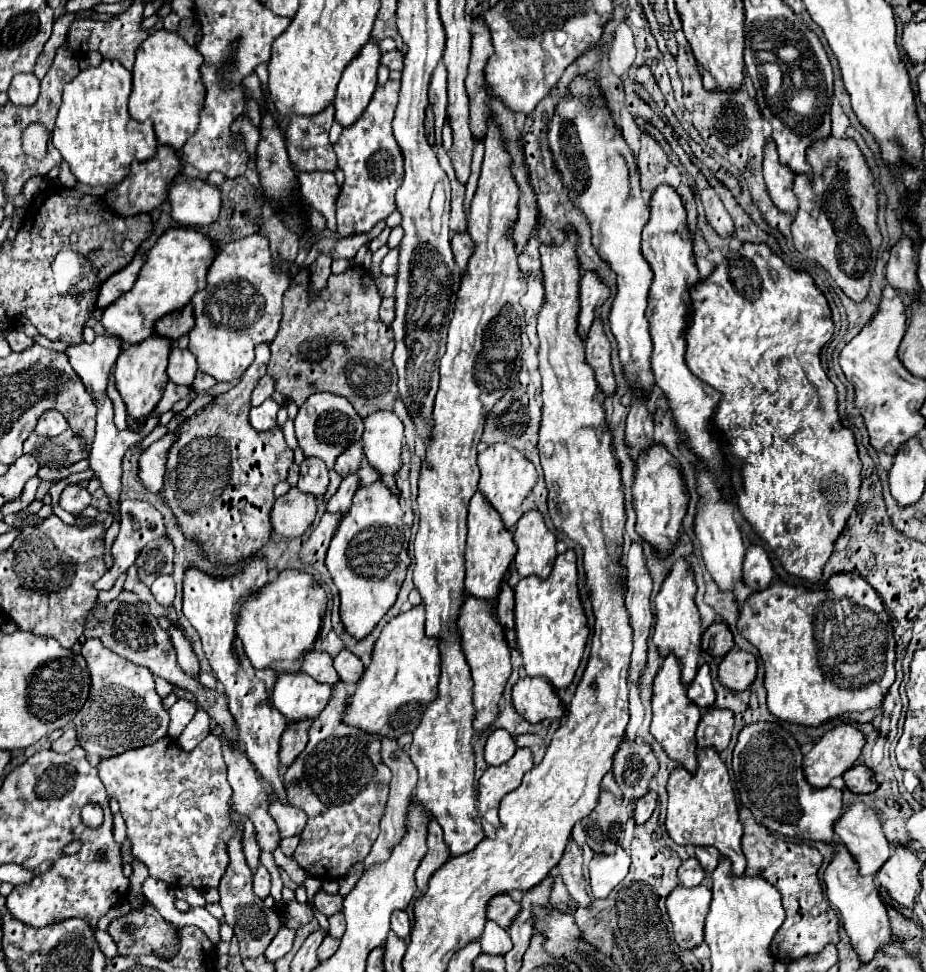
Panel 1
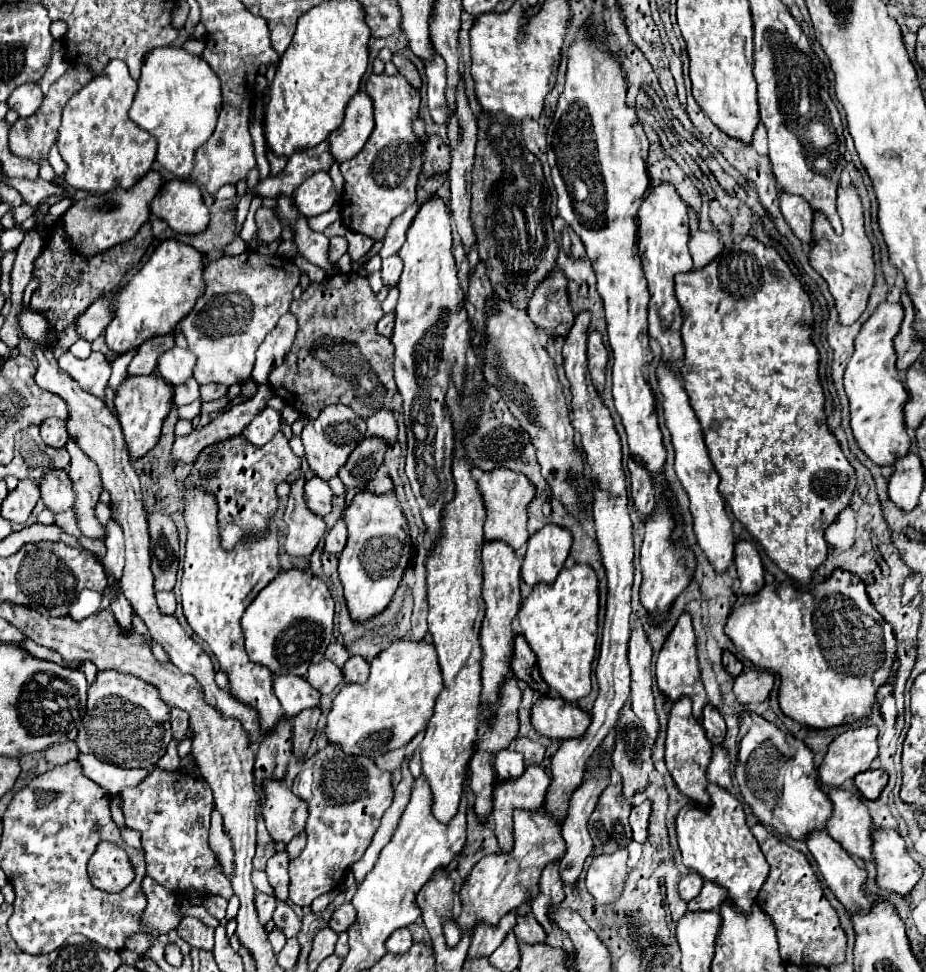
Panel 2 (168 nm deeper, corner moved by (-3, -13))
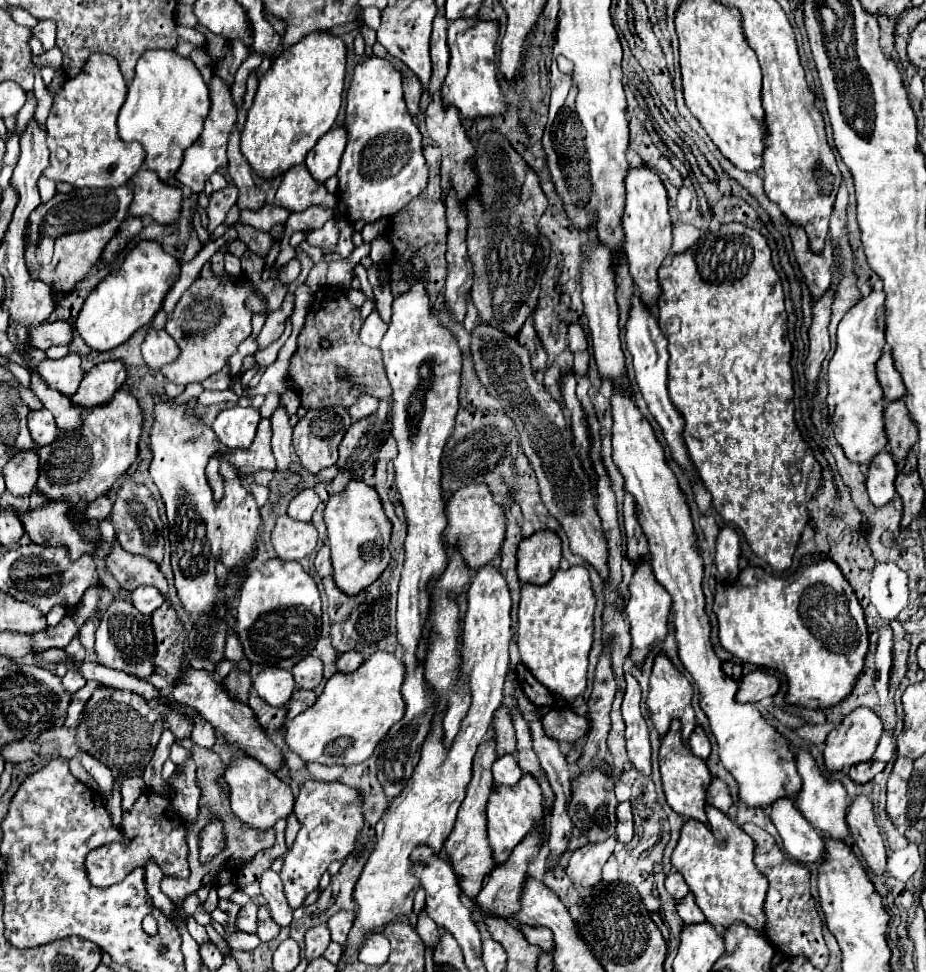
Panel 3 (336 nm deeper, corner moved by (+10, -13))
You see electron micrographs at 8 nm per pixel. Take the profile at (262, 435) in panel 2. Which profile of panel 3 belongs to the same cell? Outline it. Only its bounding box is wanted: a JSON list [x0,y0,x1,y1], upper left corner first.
[213,407,261,449]

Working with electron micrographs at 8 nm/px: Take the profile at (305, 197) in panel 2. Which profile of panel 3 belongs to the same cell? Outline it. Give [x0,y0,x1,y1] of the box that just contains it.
[275,165,337,213]

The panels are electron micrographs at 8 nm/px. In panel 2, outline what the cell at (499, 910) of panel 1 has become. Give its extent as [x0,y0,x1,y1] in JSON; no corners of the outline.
[514,913,546,943]

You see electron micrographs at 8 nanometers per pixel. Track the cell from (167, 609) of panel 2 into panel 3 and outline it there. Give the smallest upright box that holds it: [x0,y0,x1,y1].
[129,587,165,615]

